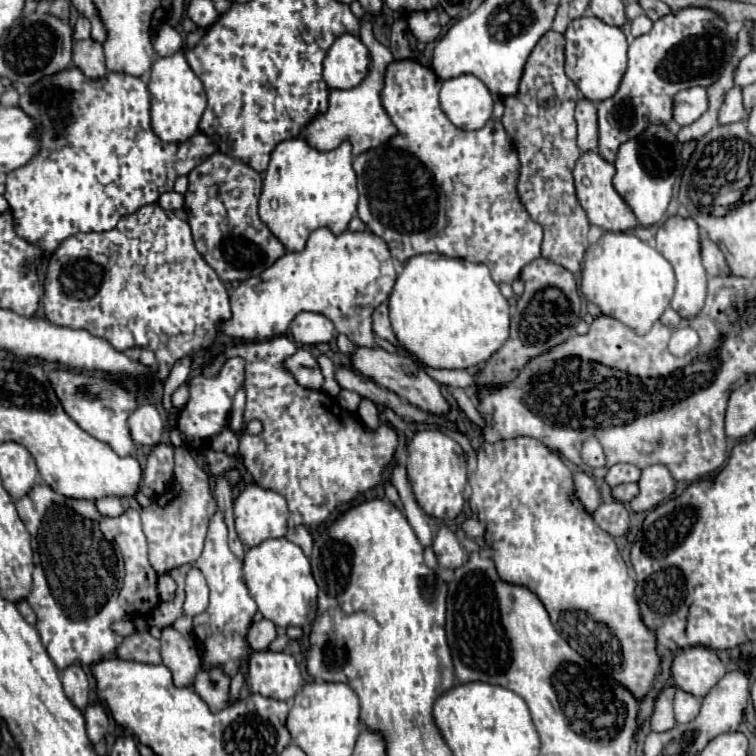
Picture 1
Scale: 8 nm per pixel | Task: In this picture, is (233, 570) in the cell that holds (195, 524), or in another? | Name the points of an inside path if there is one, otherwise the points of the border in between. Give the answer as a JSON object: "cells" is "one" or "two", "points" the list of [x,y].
{"cells":"two","points":[[166,571],[177,569],[181,565],[193,564],[201,557],[209,521],[215,514],[215,511],[219,509]]}

